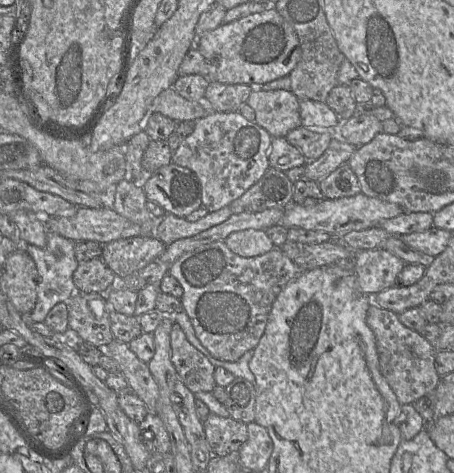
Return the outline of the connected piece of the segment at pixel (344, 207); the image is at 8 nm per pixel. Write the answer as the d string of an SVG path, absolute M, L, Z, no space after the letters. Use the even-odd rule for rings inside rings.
M361 192L351 197L323 198L321 200L307 198L302 204L291 203L285 209L283 217L276 225L284 226L287 229L300 227L307 230L324 231L332 237L343 237L350 231L360 231L379 226L384 220L397 217L403 212L404 210L397 204L369 197Z

